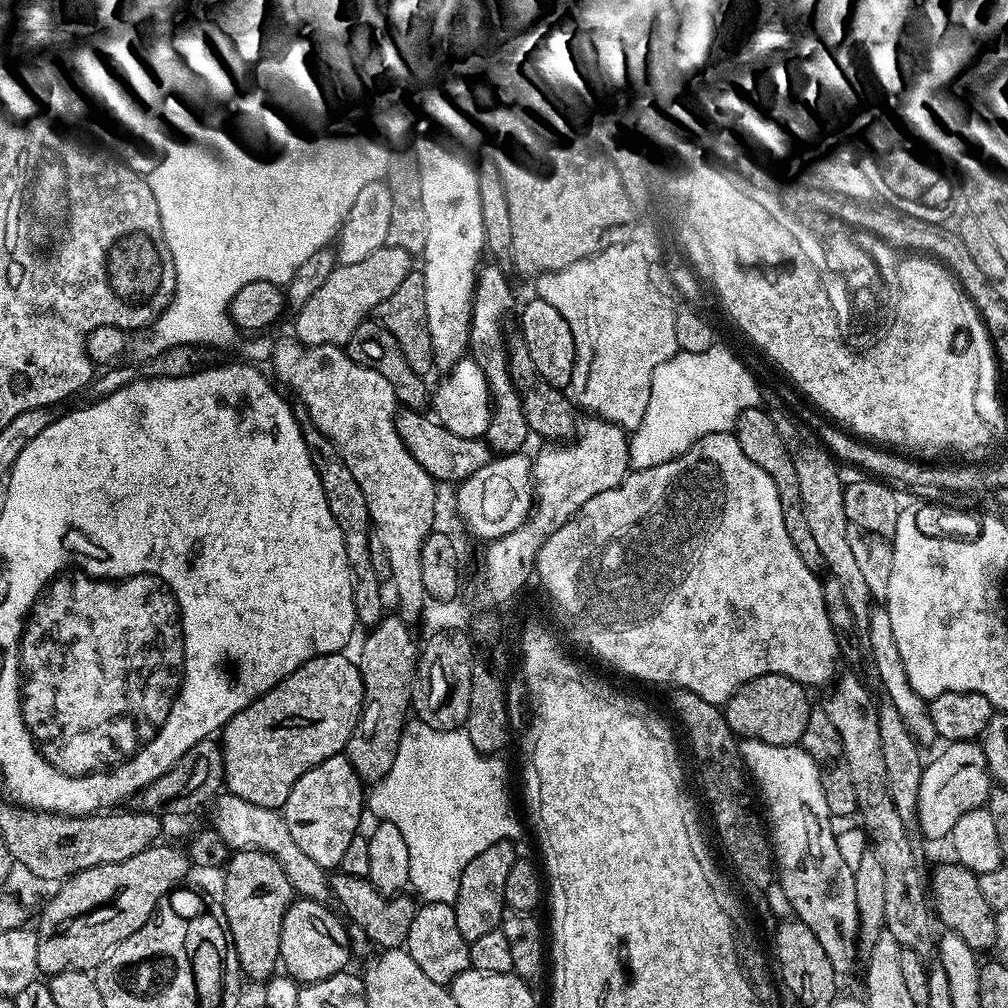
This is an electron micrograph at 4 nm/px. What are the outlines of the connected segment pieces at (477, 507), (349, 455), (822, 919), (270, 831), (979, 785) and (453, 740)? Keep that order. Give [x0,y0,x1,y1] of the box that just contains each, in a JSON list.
[[456,453,535,542],[270,338,438,622],[739,738,860,974],[210,794,330,901],[916,740,994,840],[366,722,520,905]]

